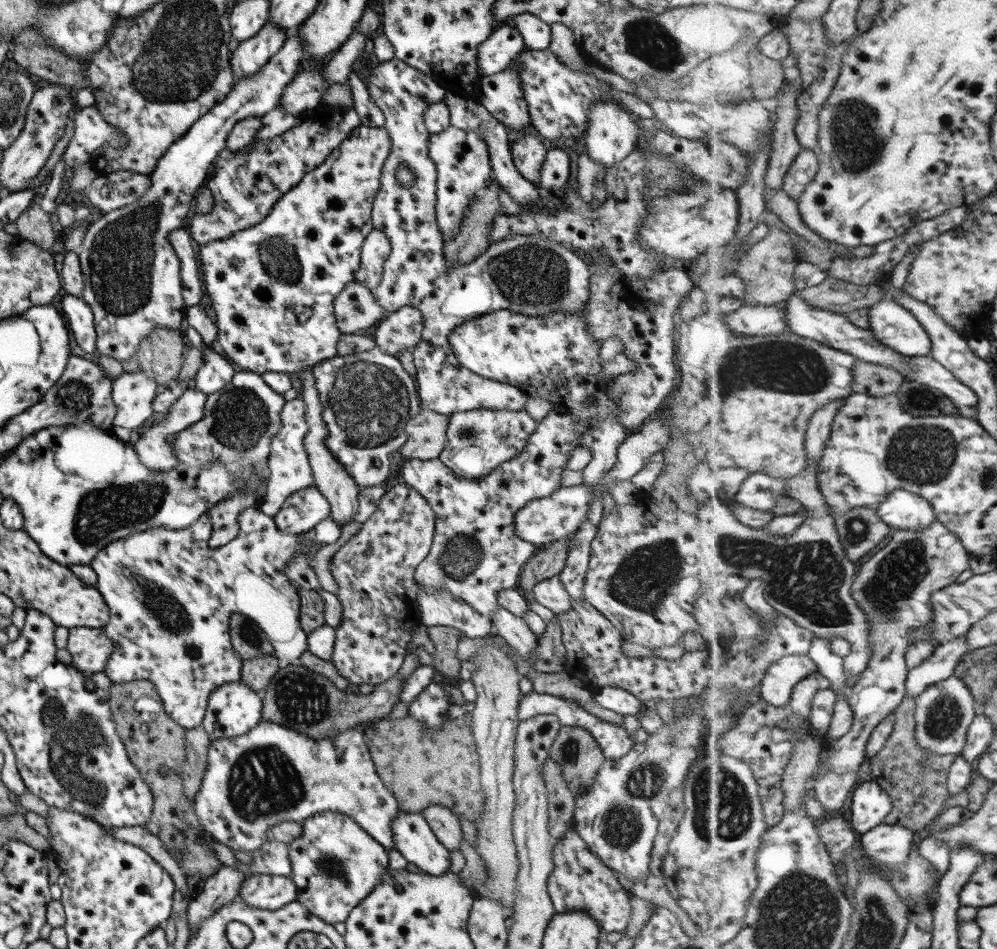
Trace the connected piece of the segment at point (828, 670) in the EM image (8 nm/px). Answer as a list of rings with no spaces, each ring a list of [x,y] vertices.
[[[816,637],[812,642],[810,657],[818,664],[819,672],[832,680],[832,692],[837,696],[849,696],[847,690],[844,657],[832,651],[831,643],[827,639]]]

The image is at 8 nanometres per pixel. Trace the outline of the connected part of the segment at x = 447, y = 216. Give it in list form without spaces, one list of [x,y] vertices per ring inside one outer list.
[[[449,125],[445,130],[430,135],[428,155],[436,170],[435,218],[442,238],[450,238],[458,233],[462,216],[468,212],[468,204],[474,200],[474,196],[486,190],[488,180],[491,179],[487,149],[478,128],[459,130]]]

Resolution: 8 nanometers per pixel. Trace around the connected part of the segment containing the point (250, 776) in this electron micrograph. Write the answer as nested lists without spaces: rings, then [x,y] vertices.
[[[260,719],[241,736],[211,740],[206,752],[207,768],[192,802],[201,829],[231,851],[251,853],[261,847],[271,826],[280,822],[303,822],[315,814],[329,811],[347,816],[380,846],[393,849],[392,821],[400,810],[374,770],[363,736],[366,726],[359,723],[331,736],[307,738],[279,723]]]

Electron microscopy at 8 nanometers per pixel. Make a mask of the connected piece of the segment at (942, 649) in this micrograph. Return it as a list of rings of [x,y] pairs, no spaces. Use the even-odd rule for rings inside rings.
[[[966,634],[957,640],[939,644],[936,651],[923,664],[911,667],[907,695],[917,699],[929,686],[953,676],[959,661],[971,650],[966,641]]]

